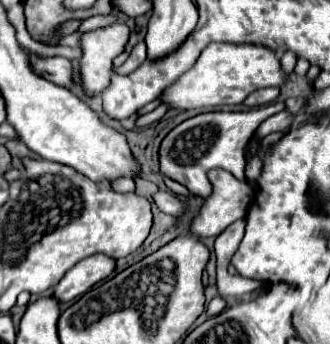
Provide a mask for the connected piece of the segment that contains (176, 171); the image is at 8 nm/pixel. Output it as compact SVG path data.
M276 101L258 109L248 111L208 111L194 115L180 125L176 125L160 143L160 169L164 175L172 177L174 181L188 187L192 195L206 197L210 195L212 187L208 181L210 169L224 169L230 171L238 181L246 181L244 169L248 161L248 143L246 139L252 137L254 129L258 128L264 119L284 109L284 103Z

